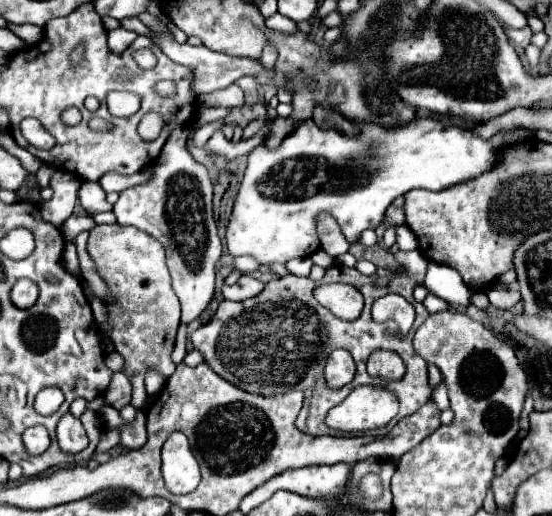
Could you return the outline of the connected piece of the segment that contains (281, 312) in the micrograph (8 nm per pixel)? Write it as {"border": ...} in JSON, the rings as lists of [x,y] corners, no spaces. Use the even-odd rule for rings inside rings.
{"border":[[[399,251],[395,257],[407,269],[405,275],[391,273],[389,269],[377,269],[375,275],[367,277],[367,275],[361,275],[357,269],[349,269],[343,265],[341,265],[341,269],[335,265],[329,267],[323,283],[339,283],[339,281],[341,283],[361,283],[361,293],[365,297],[365,309],[357,321],[343,321],[317,303],[317,299],[313,297],[313,289],[319,285],[319,281],[313,281],[309,277],[287,275],[287,277],[269,281],[267,287],[263,289],[263,293],[259,293],[257,297],[251,297],[247,301],[239,301],[239,303],[221,301],[215,317],[191,335],[193,347],[203,353],[205,363],[213,371],[217,371],[217,375],[221,375],[229,383],[235,383],[237,387],[243,387],[243,391],[257,393],[257,395],[279,395],[289,389],[301,389],[307,399],[305,403],[309,403],[309,411],[299,417],[297,427],[303,433],[311,433],[314,436],[321,436],[323,433],[331,436],[345,436],[344,432],[333,431],[327,425],[321,425],[321,421],[315,421],[317,405],[313,405],[313,401],[311,401],[313,391],[315,391],[313,387],[315,387],[317,379],[323,377],[323,367],[325,367],[327,355],[339,347],[347,349],[353,355],[353,359],[357,363],[357,379],[355,379],[355,387],[357,387],[357,385],[369,385],[375,381],[373,377],[369,377],[369,373],[365,369],[365,363],[367,363],[371,351],[375,351],[375,349],[391,351],[393,349],[405,362],[407,371],[401,381],[393,383],[393,391],[401,406],[397,417],[392,419],[386,425],[386,429],[381,431],[381,433],[388,433],[403,417],[413,415],[421,405],[425,405],[431,399],[431,391],[433,391],[429,385],[429,379],[427,379],[425,359],[421,359],[421,355],[417,355],[417,351],[413,351],[413,345],[411,345],[415,331],[429,317],[423,303],[417,303],[413,299],[415,285],[419,285],[425,277],[427,261],[425,261],[425,257],[419,255],[419,251]],[[379,277],[387,279],[385,287],[377,287]],[[387,293],[402,295],[405,299],[409,299],[411,305],[415,305],[417,317],[409,331],[409,337],[403,337],[403,339],[387,337],[383,333],[381,325],[371,319],[373,301]]]}

